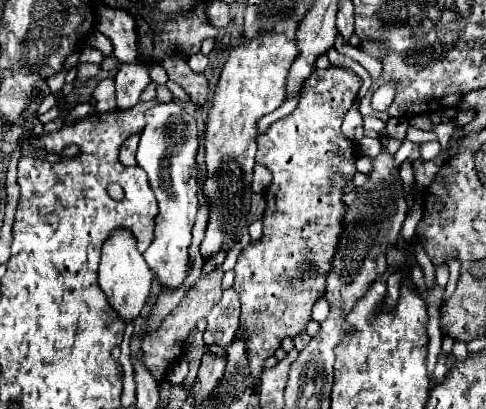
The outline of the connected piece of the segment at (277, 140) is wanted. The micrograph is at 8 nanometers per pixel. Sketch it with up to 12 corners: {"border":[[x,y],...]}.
{"border":[[314,70],[258,136],[264,236],[242,248],[254,382],[326,288],[360,78]]}

